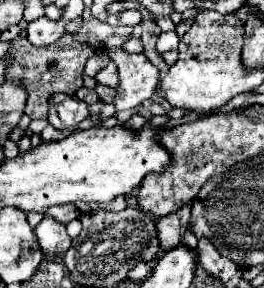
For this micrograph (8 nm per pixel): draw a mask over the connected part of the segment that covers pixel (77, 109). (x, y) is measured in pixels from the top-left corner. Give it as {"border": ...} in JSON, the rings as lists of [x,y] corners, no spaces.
{"border":[[[59,93],[49,101],[49,123],[55,129],[77,127],[87,115],[89,115],[87,105],[83,105],[83,101],[75,99],[73,95]]]}

